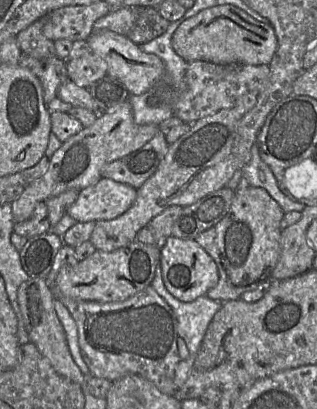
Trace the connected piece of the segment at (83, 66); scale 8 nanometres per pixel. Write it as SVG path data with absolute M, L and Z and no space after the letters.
M92 52L76 59L66 60L66 69L69 79L84 88L88 88L107 74L106 63Z

